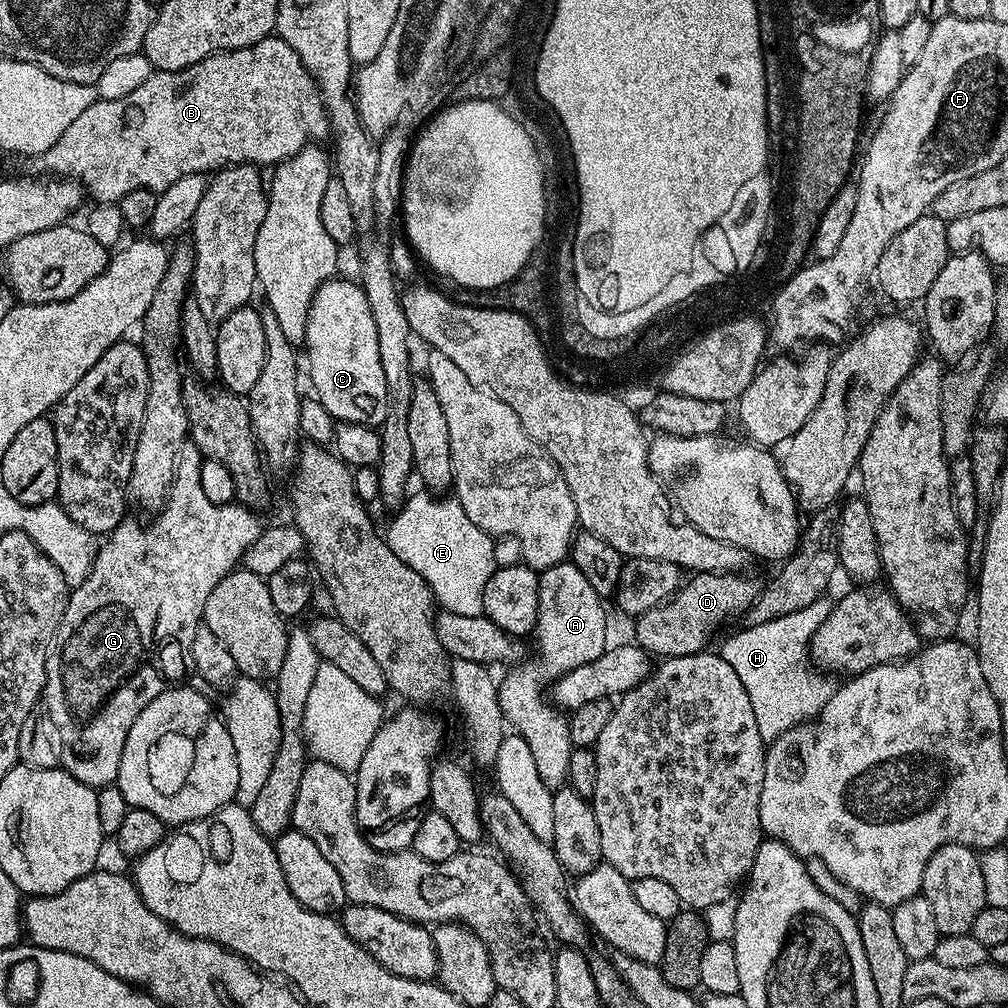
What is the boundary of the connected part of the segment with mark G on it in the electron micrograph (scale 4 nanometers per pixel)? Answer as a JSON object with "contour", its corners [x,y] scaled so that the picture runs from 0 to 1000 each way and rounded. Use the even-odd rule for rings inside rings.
{"contour":[[[189,438],[183,440],[181,446],[177,446],[177,458],[173,466],[171,484],[167,488],[166,496],[163,497],[163,503],[154,509],[152,516],[155,517],[148,524],[142,524],[141,521],[134,520],[131,514],[125,514],[113,527],[106,529],[104,536],[107,537],[98,541],[95,555],[87,571],[80,579],[70,584],[65,609],[62,609],[62,617],[58,621],[56,631],[52,634],[52,644],[48,646],[42,702],[47,706],[50,716],[54,716],[56,733],[60,735],[61,759],[64,766],[77,772],[77,776],[96,784],[114,779],[117,756],[121,756],[121,740],[125,740],[125,728],[129,728],[129,720],[133,720],[133,712],[137,712],[137,708],[141,708],[143,701],[153,696],[153,692],[157,692],[157,688],[161,688],[164,685],[163,667],[159,664],[159,658],[163,655],[163,646],[171,639],[172,657],[179,659],[183,655],[184,658],[186,645],[192,637],[192,625],[200,622],[204,593],[208,593],[208,585],[212,585],[212,581],[216,581],[216,577],[220,577],[220,573],[224,573],[226,568],[243,555],[245,544],[256,535],[260,527],[260,519],[258,520],[257,514],[254,513],[257,511],[251,505],[243,504],[237,498],[213,500],[208,498],[208,494],[204,494],[200,486],[199,459],[198,447]]]}

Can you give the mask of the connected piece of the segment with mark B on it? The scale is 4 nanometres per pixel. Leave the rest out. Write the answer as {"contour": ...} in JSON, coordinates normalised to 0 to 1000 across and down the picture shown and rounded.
{"contour":[[[273,34],[265,36],[260,42],[247,48],[237,48],[231,52],[216,52],[213,56],[206,56],[200,62],[176,71],[152,70],[150,74],[145,76],[140,83],[133,84],[124,95],[111,95],[108,99],[96,97],[92,103],[85,105],[85,109],[81,109],[81,113],[77,113],[77,117],[73,117],[73,121],[69,121],[69,125],[65,125],[65,129],[62,129],[62,137],[58,137],[58,141],[54,141],[54,145],[50,145],[50,149],[40,152],[38,162],[40,162],[41,169],[44,170],[41,172],[51,173],[56,177],[70,176],[78,182],[94,201],[113,202],[129,189],[138,187],[147,187],[158,192],[185,173],[193,171],[206,173],[211,169],[232,163],[273,165],[279,163],[281,159],[288,158],[292,153],[296,153],[311,141],[317,141],[317,138],[323,133],[325,135],[327,131],[324,109],[321,107],[317,87],[313,84],[313,77],[304,69],[304,65],[300,65],[296,54],[292,54],[288,45],[279,36]]]}

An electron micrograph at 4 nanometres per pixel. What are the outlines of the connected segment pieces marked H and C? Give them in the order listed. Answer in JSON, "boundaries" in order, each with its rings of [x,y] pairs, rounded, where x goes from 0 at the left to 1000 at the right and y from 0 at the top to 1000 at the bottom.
{"boundaries":[[[[812,594],[790,610],[775,614],[772,619],[775,627],[770,621],[738,621],[731,631],[724,632],[712,643],[713,650],[728,661],[728,669],[732,669],[732,673],[736,673],[736,681],[740,681],[752,724],[759,736],[771,734],[775,726],[799,717],[800,712],[813,710],[815,700],[819,700],[825,691],[827,679],[817,672],[820,670],[816,666],[802,663],[803,656],[799,651],[811,621],[819,617],[825,608],[825,599],[819,596]]],[[[330,276],[324,278],[312,292],[310,303],[308,304],[301,344],[303,346],[306,345],[306,373],[310,376],[311,385],[309,388],[333,419],[338,421],[362,421],[364,425],[373,425],[380,421],[383,415],[383,399],[385,398],[385,392],[383,391],[383,371],[379,368],[379,359],[375,355],[375,326],[371,323],[371,312],[367,312],[367,300],[363,300],[363,292],[361,291],[360,285],[356,281],[350,280],[348,282],[345,278],[337,277]]]]}

